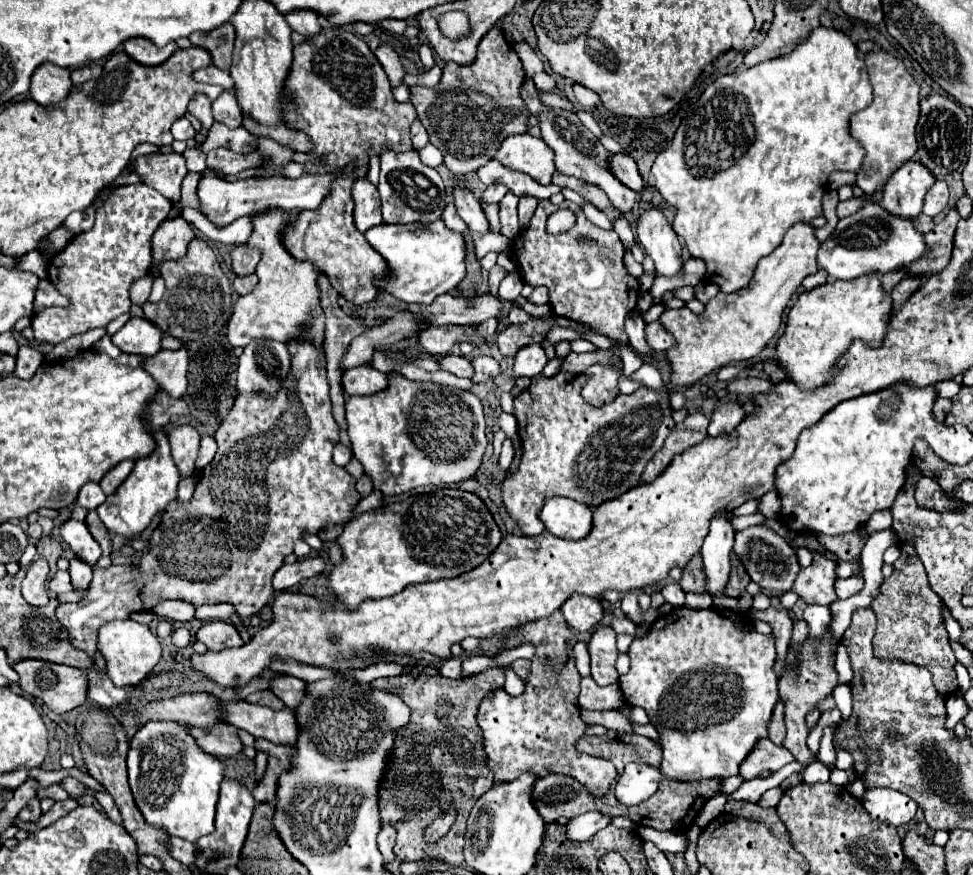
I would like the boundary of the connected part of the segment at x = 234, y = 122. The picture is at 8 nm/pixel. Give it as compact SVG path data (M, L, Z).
M223 92L215 102L213 102L213 118L223 122L229 128L239 128L241 126L241 112L235 100L233 92Z

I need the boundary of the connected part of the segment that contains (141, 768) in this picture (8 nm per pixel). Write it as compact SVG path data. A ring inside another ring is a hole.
M147 722L139 728L131 738L127 768L131 794L139 812L147 818L147 824L189 842L213 832L215 804L225 764L219 758L205 754L181 724Z

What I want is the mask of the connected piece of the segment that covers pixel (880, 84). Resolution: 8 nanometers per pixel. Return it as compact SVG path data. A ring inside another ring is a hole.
M869 52L865 64L873 84L873 102L851 116L851 134L867 152L865 162L857 172L857 186L865 194L873 194L877 184L885 182L893 170L917 154L915 126L919 120L919 84L907 72L905 64L889 52Z

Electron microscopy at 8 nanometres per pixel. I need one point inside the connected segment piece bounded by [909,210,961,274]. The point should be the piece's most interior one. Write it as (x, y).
(940, 240)

